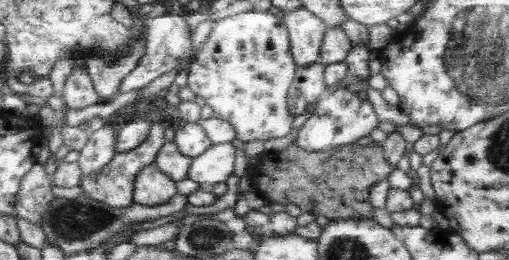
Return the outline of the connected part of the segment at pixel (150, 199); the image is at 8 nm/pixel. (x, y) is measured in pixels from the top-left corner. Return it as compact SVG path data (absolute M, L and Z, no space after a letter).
M156 163L147 165L136 178L134 202L145 206L167 204L177 194L177 181Z

